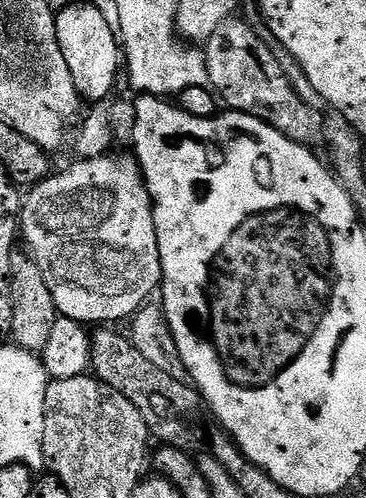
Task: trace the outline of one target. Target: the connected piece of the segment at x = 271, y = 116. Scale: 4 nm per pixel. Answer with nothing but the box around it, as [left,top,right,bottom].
[203,19,322,145]

